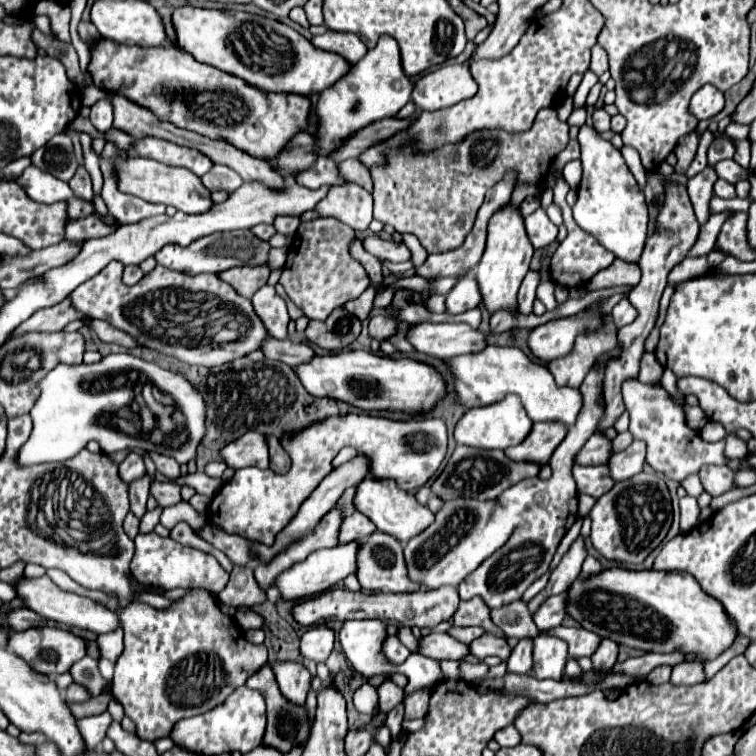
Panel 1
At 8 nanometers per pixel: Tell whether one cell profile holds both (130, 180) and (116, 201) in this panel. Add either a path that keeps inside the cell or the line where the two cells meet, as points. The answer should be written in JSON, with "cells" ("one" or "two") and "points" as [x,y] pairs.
{"cells":"two","points":[[113,159],[112,170],[113,177],[116,178],[116,190],[132,195],[134,198],[144,199],[149,203],[166,206]]}

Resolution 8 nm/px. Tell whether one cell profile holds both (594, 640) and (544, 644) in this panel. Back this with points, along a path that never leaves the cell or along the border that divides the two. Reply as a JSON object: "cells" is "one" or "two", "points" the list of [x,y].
{"cells":"two","points":[[547,632],[549,635],[552,635],[557,639],[561,639],[561,641],[564,641],[567,644],[568,658]]}

